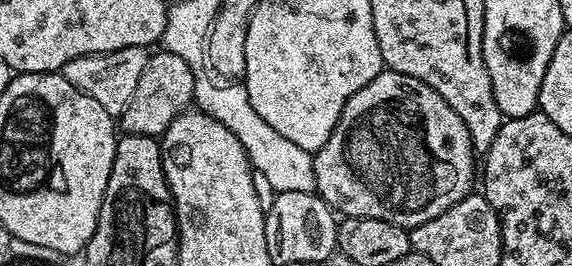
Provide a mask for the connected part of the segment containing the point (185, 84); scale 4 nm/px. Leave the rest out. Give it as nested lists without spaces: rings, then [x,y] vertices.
[[[164,49],[154,50],[147,61],[147,69],[143,69],[143,77],[139,77],[139,85],[135,85],[131,101],[127,101],[127,109],[123,109],[119,117],[120,130],[126,135],[164,135],[171,121],[194,102],[194,89],[195,77],[186,56]]]

